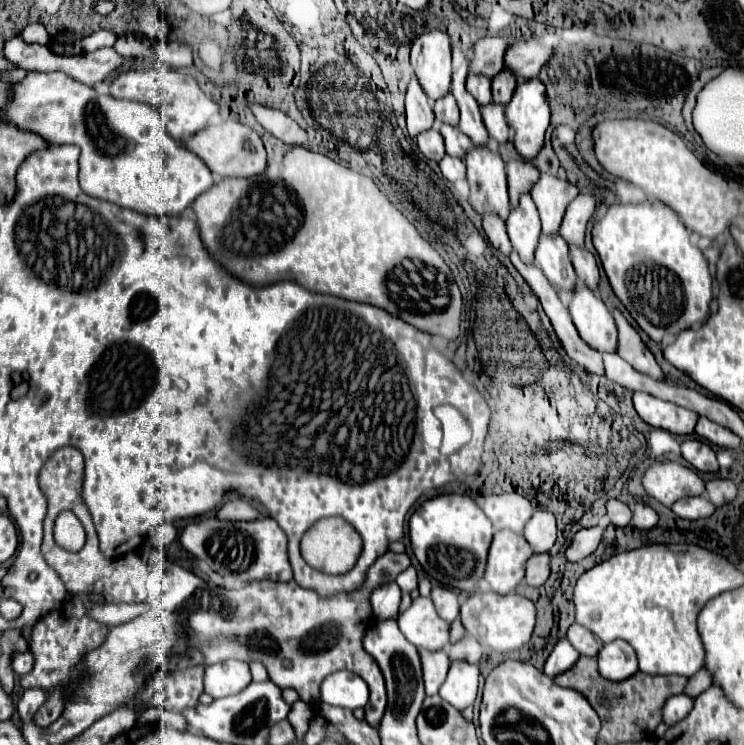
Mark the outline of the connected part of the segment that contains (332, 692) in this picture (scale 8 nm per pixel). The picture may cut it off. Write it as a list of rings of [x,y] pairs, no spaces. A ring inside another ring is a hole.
[[[337,671],[323,681],[321,701],[355,711],[355,709],[367,705],[369,687],[359,675],[355,675],[351,671]]]

